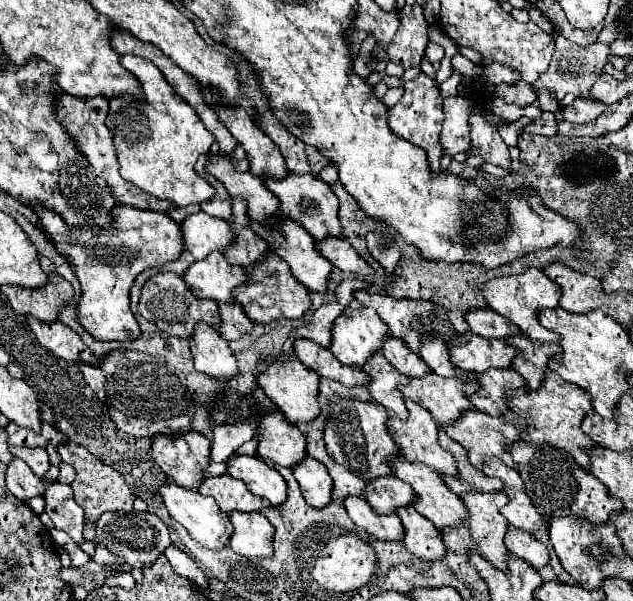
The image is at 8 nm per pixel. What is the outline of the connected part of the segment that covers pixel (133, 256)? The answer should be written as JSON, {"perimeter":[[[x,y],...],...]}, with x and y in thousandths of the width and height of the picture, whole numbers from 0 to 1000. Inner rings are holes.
{"perimeter":[[[186,339],[186,343],[177,346],[177,376],[174,376],[171,383],[167,383],[167,379],[158,379],[158,376],[145,376],[145,373],[139,373],[139,376],[107,376],[107,373],[95,363],[95,356],[88,356],[88,353],[82,353],[82,349],[73,349],[70,343],[54,343],[54,353],[57,353],[57,359],[60,359],[63,379],[73,386],[73,393],[76,393],[79,403],[85,406],[88,419],[98,423],[98,426],[111,436],[111,443],[114,443],[114,449],[117,449],[117,456],[120,456],[120,463],[123,463],[123,469],[126,469],[130,489],[126,489],[126,502],[123,502],[123,509],[120,509],[120,529],[123,529],[126,542],[130,542],[133,549],[139,549],[139,556],[148,559],[152,566],[167,566],[167,569],[174,569],[174,566],[212,566],[212,562],[218,562],[218,556],[221,556],[218,546],[221,546],[221,542],[218,542],[218,536],[215,536],[215,529],[212,529],[212,522],[209,522],[209,516],[205,516],[202,483],[205,483],[212,463],[215,463],[224,449],[231,449],[231,446],[237,446],[237,443],[256,443],[256,439],[272,436],[272,433],[278,433],[278,429],[284,426],[284,419],[291,416],[291,399],[288,399],[284,376],[281,376],[265,356],[253,356],[253,353],[240,353],[240,349],[221,349],[221,346],[212,346],[212,343],[202,343],[202,339]]]}

